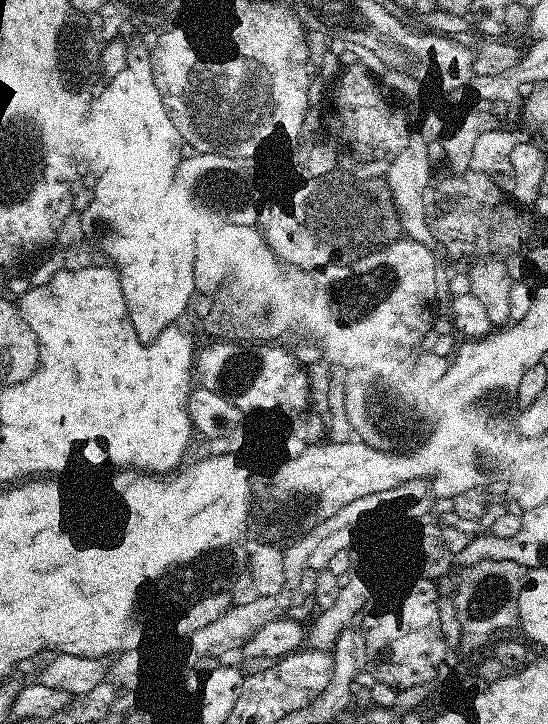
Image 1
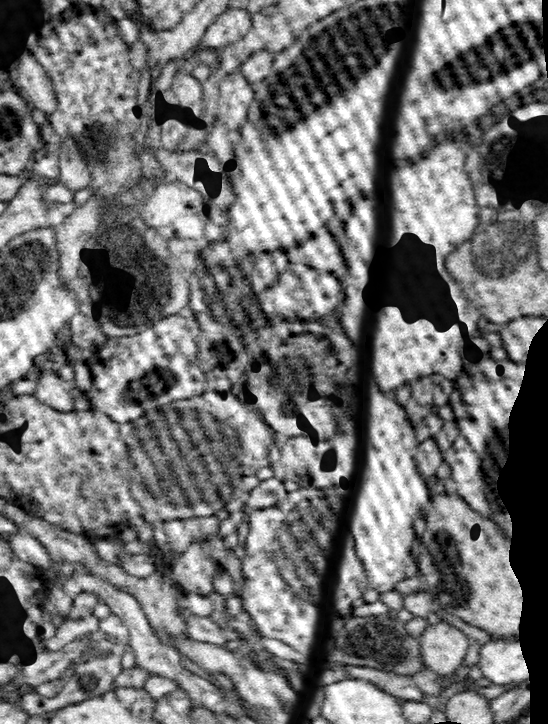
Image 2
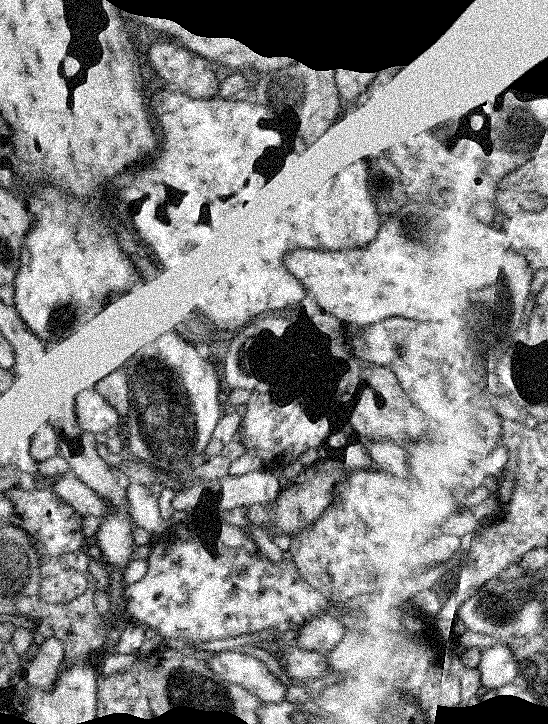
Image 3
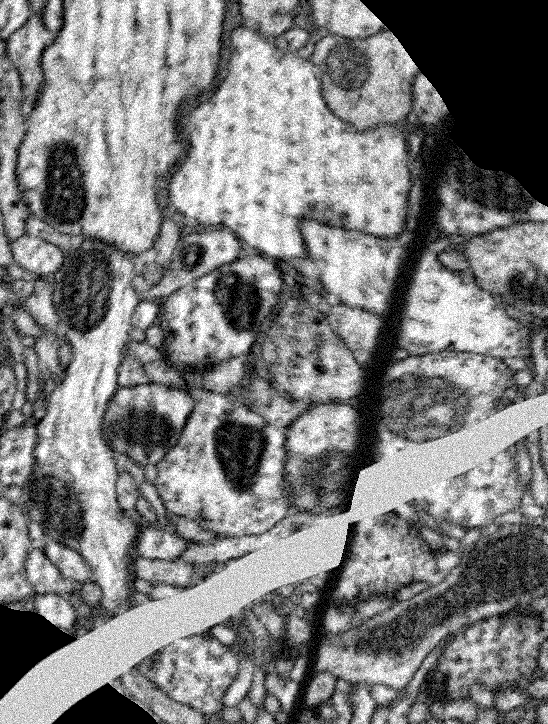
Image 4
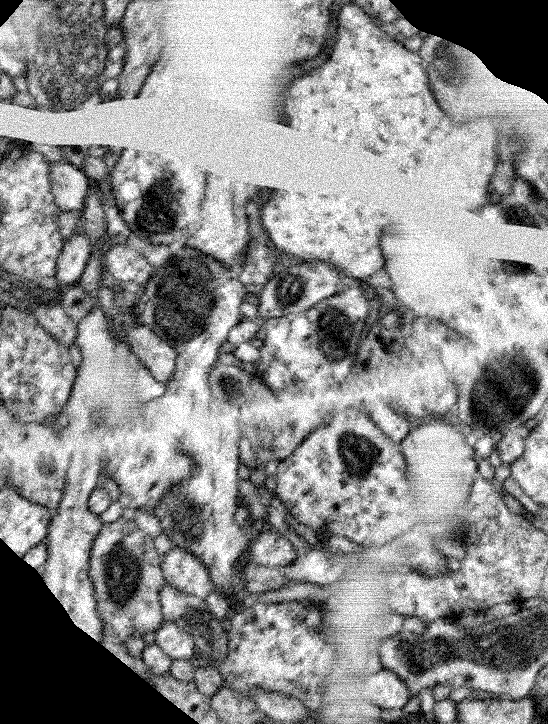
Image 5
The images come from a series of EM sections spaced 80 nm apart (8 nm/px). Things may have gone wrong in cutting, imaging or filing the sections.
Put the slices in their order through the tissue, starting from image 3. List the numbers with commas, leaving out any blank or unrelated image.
3, 5, 4, 1, 2

